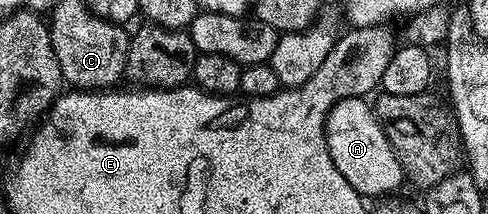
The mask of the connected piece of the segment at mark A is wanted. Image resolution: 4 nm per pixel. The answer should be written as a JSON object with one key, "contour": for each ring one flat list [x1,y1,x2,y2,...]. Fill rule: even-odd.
{"contour":[[373,114,367,116,366,124,327,123,328,150,332,154,332,162,336,162,336,170,344,174,348,186,352,186,352,190,356,190,359,196,386,196,404,184,404,169,398,153,388,142,378,117]]}

